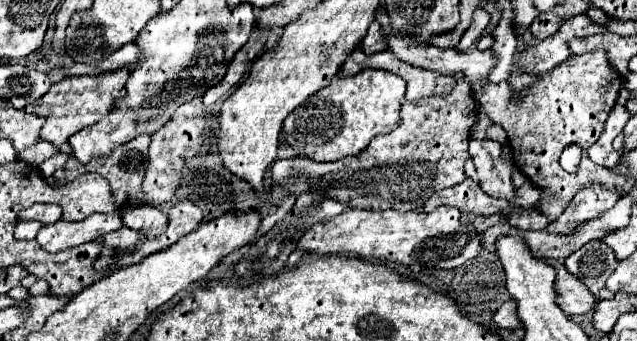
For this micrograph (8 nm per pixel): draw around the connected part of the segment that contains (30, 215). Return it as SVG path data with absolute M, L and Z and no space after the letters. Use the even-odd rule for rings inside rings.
M32 205L18 213L18 221L40 221L40 223L52 223L62 217L62 211L58 205Z

